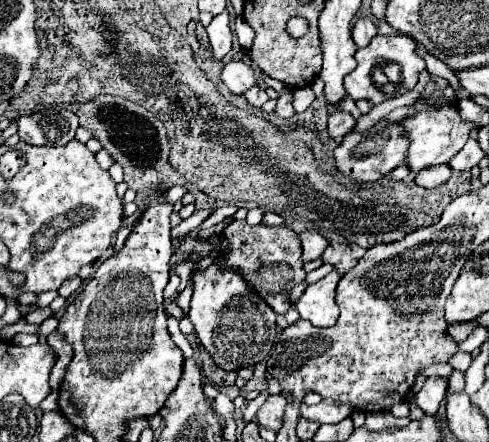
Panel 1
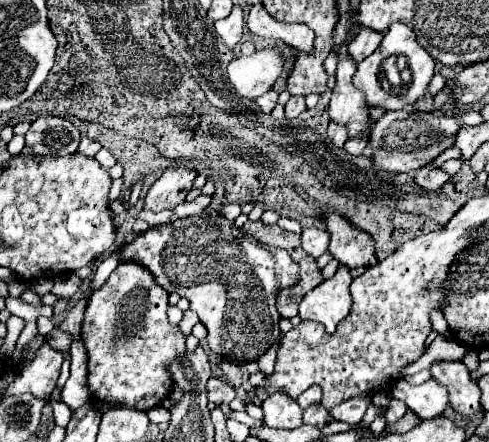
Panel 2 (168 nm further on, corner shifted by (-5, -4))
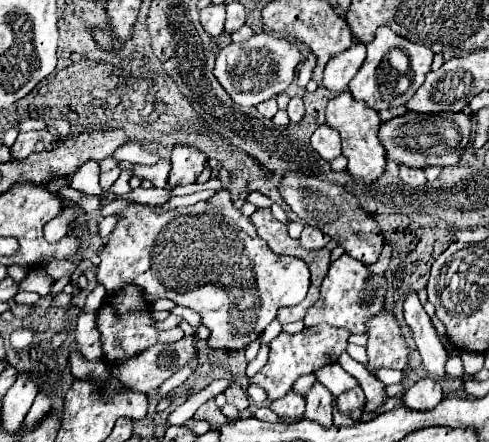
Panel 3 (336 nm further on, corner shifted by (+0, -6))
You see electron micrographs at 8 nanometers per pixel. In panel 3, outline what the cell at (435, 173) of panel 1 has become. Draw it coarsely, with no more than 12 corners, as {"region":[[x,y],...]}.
{"region":[[400,167],[400,179],[410,187],[424,187],[424,169]]}

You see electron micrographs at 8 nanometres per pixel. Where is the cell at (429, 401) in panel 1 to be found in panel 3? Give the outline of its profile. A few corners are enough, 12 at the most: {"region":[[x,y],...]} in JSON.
{"region":[[434,379],[414,383],[402,397],[412,411],[430,411],[444,399]]}

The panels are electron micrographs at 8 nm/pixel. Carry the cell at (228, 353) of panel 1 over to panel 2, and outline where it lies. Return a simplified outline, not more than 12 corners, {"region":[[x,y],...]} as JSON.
{"region":[[219,211],[149,227],[121,247],[189,299],[235,365],[279,339],[287,251]]}

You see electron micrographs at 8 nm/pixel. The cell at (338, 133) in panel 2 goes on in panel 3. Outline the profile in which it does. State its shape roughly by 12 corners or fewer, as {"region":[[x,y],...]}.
{"region":[[328,125],[312,135],[312,147],[326,161],[336,159],[340,135]]}

